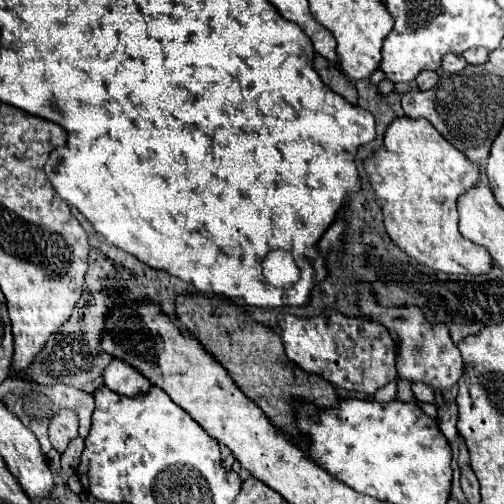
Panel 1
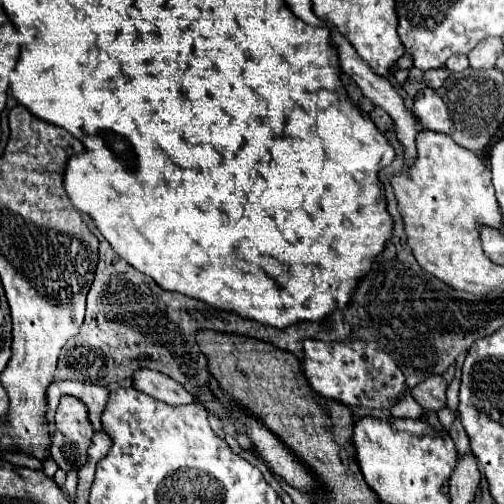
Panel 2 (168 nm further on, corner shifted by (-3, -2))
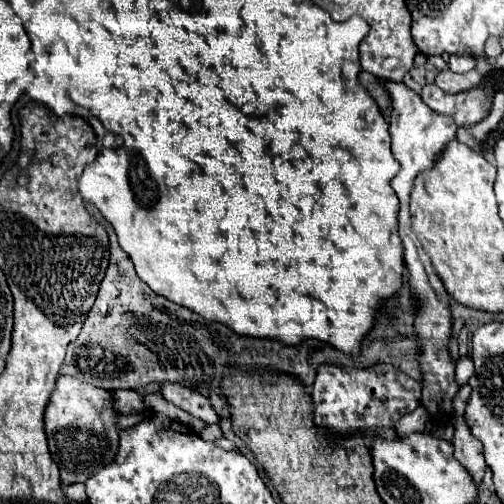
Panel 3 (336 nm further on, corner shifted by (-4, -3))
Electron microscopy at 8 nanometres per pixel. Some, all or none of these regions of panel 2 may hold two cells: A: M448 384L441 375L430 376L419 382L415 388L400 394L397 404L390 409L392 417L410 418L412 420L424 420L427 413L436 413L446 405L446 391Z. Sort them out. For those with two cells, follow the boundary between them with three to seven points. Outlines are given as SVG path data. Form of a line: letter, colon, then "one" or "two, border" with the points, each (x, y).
A: two, border (409, 390), (410, 395), (428, 412)

